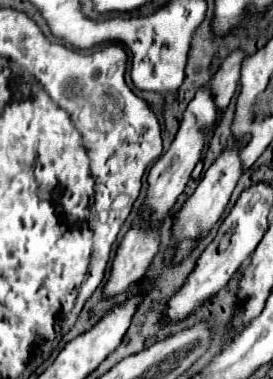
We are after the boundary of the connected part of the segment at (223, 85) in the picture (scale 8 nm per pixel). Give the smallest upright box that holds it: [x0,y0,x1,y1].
[212,49,246,109]

